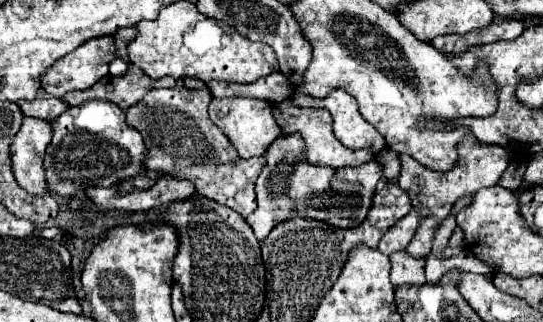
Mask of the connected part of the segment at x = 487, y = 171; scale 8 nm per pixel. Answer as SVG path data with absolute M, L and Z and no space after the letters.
M474 137L472 139L464 139L458 145L458 149L460 149L458 151L460 153L460 161L458 161L458 165L452 171L432 171L432 169L420 165L414 157L400 155L402 169L400 169L398 183L404 189L408 189L412 205L428 207L428 211L430 211L430 215L422 221L422 227L418 227L414 239L408 243L408 247L406 247L408 255L418 257L418 259L422 259L424 255L428 255L428 251L432 249L432 243L434 243L436 229L450 215L454 203L458 199L466 197L466 195L472 195L472 193L484 189L484 187L496 185L498 179L502 177L502 173L506 171L506 167L510 165L510 153L508 153L508 149L498 147L498 145L488 145L488 147L476 147L476 145L478 145L478 141Z

